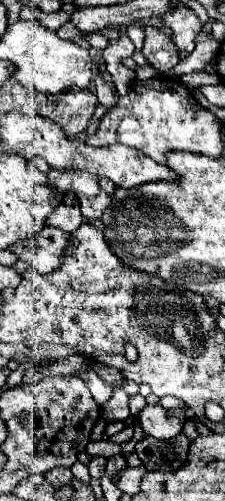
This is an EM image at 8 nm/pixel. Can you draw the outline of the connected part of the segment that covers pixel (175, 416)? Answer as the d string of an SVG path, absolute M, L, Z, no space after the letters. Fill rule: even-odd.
M146 404L144 410L138 414L138 422L140 422L144 434L168 440L182 432L186 416L182 410L166 410L160 404L156 404L156 406Z

